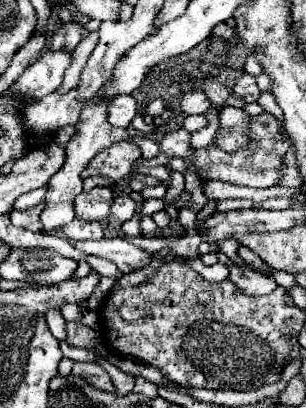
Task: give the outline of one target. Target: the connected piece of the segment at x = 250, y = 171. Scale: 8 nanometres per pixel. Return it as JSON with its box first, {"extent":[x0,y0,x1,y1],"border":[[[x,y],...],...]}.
{"extent":[136,113,290,187],"border":[[[260,113],[260,115],[252,117],[248,137],[250,137],[250,145],[246,149],[238,149],[238,153],[226,153],[224,149],[218,149],[214,145],[214,141],[208,147],[194,149],[190,143],[190,133],[186,129],[178,129],[178,131],[170,131],[162,139],[158,157],[154,157],[150,161],[138,159],[136,165],[140,165],[140,167],[168,167],[168,159],[180,157],[184,161],[186,159],[192,161],[196,171],[200,171],[206,179],[218,179],[218,181],[226,181],[232,185],[246,185],[246,187],[272,187],[272,185],[276,185],[280,175],[282,175],[284,155],[290,149],[290,143],[280,133],[280,123],[272,115]]]}

